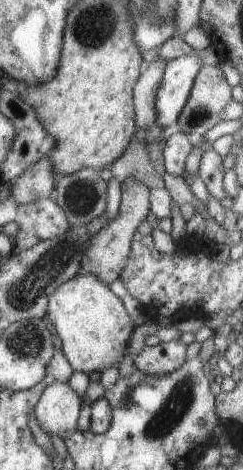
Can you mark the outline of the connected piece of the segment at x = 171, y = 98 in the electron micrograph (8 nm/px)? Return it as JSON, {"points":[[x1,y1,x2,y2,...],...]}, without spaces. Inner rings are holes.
{"points":[[192,53,167,62,155,100,155,110,156,124,168,133,176,129,177,119,189,98,195,76,203,65,201,56]]}

